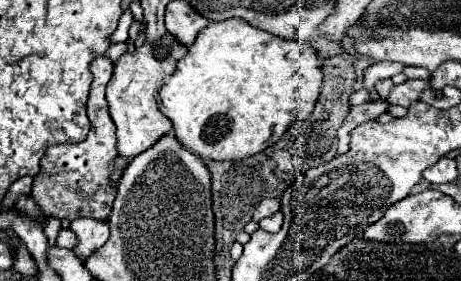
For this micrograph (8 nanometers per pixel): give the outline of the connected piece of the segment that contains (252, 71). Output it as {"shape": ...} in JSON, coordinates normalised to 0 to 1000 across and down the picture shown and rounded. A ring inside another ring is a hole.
{"shape":[[[488,68],[458,75],[458,89],[427,125],[406,196],[388,210],[380,267],[371,267],[345,324],[345,388],[375,431],[375,473],[388,502],[423,552],[466,573],[527,566],[601,509],[636,431],[666,423],[696,310],[701,253],[688,181],[675,160],[601,132],[527,68]]]}

